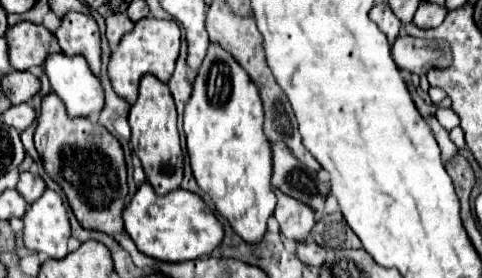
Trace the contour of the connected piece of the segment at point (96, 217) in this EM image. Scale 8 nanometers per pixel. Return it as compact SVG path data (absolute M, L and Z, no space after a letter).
M47 94L41 104L41 116L37 118L35 148L41 156L45 172L63 188L73 214L87 230L99 230L109 236L123 232L121 212L125 208L125 196L129 194L125 158L119 140L97 122L87 118L65 116L65 106L55 96Z

